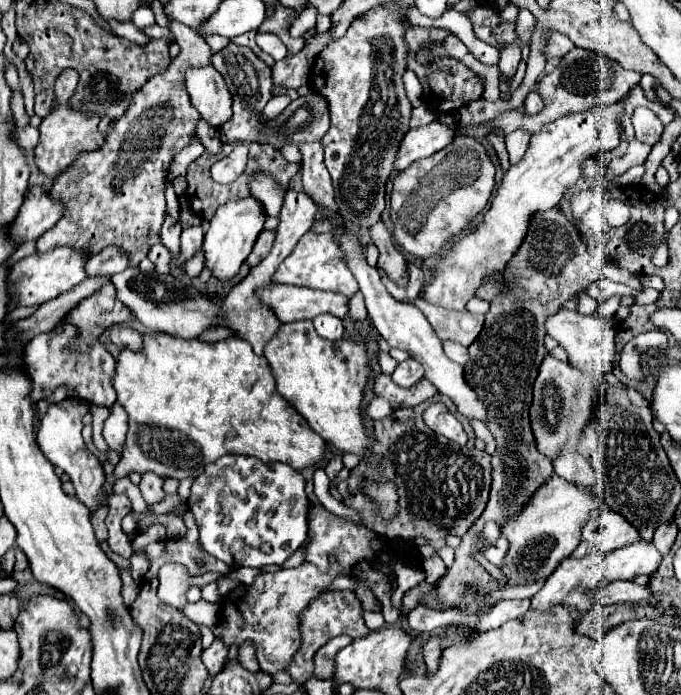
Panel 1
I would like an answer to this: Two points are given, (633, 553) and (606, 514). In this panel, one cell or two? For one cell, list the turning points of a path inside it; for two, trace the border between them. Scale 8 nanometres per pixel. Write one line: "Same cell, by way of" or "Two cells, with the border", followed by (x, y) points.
Two cells, with the border (591, 550), (601, 555), (607, 555), (607, 553), (619, 549), (619, 547), (638, 542), (642, 538)

